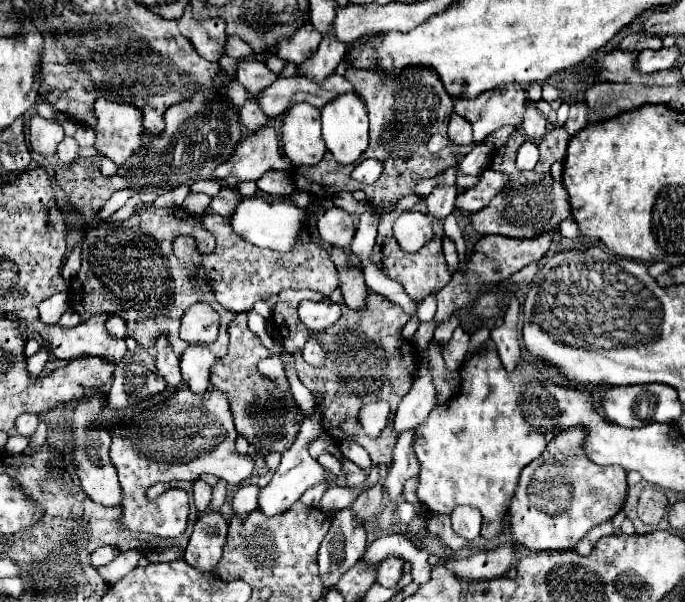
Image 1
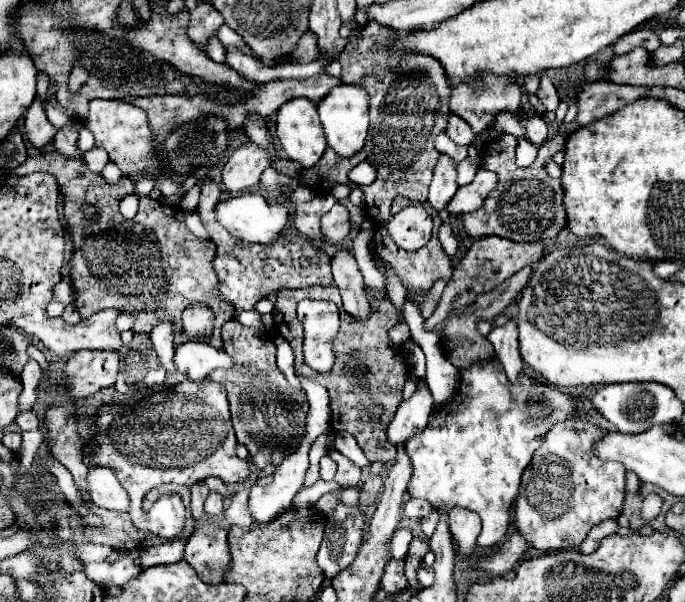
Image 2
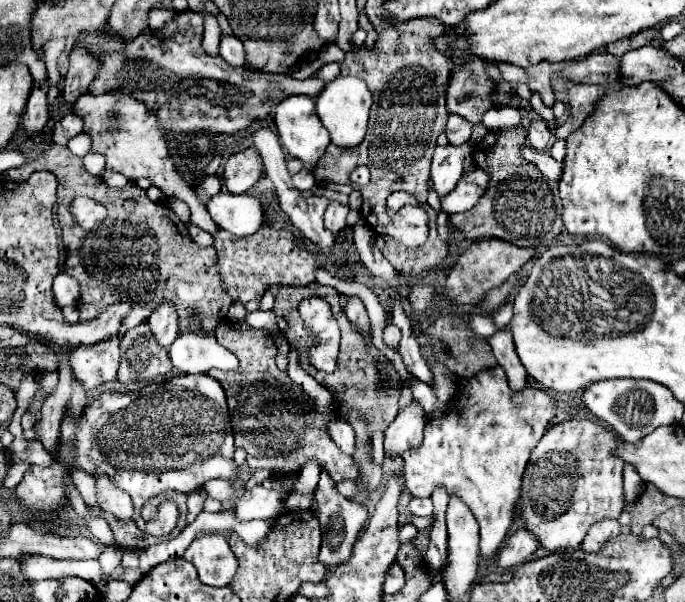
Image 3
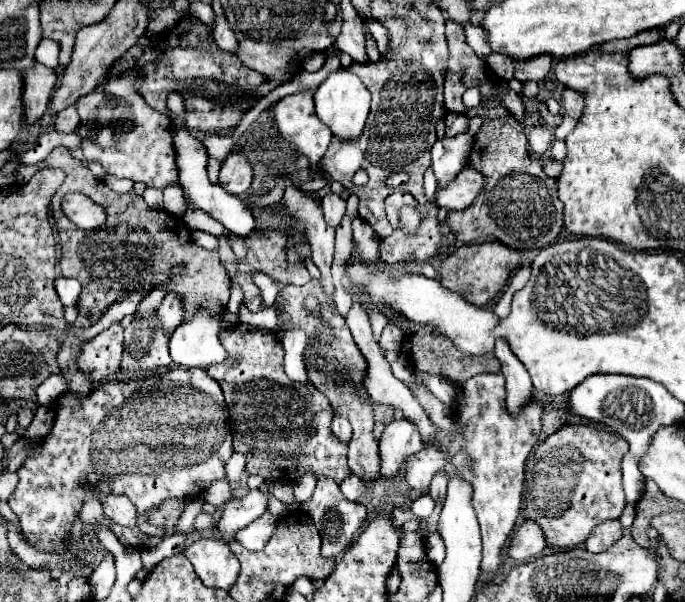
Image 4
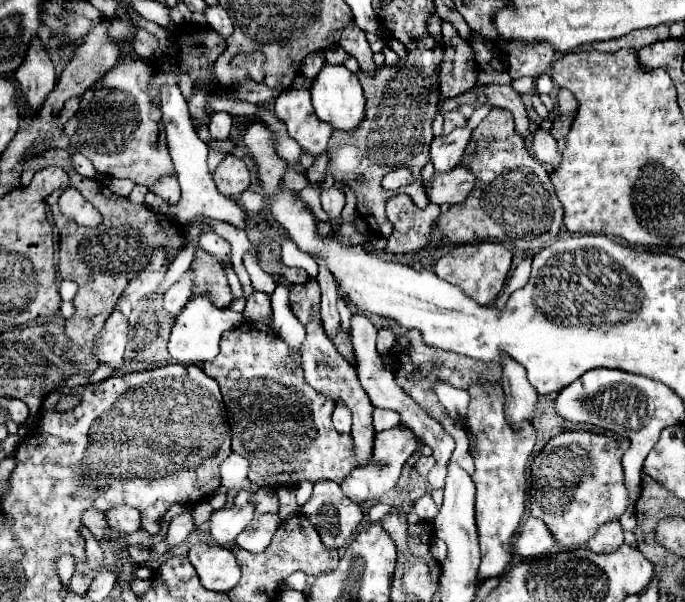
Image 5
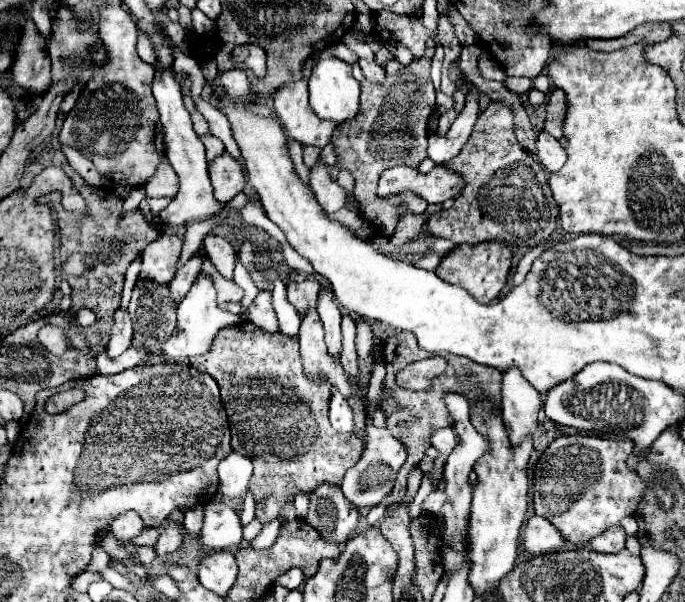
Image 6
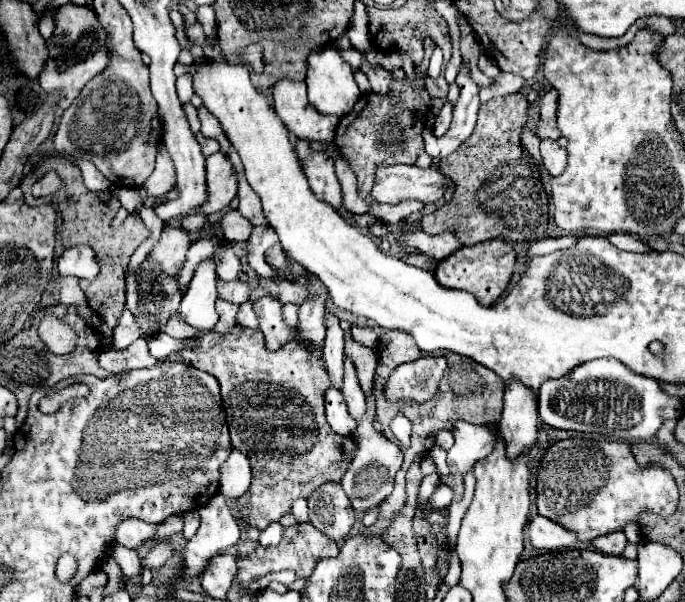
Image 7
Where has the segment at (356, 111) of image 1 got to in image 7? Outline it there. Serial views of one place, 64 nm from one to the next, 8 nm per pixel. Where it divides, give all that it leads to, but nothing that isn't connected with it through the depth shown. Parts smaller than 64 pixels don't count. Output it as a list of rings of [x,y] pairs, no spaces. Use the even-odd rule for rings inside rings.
[[[332,46],[310,50],[310,54],[306,56],[306,84],[308,84],[310,104],[318,112],[324,112],[324,114],[346,116],[354,108],[356,100],[360,98],[360,90],[358,90],[358,84],[354,80],[350,64],[344,62],[340,52]]]

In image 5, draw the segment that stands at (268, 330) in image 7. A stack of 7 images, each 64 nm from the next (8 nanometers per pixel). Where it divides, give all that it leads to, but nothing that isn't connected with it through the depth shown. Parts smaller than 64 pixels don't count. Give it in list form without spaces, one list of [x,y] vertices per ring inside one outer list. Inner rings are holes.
[[[254,290],[252,296],[246,300],[244,308],[244,318],[256,324],[262,324],[266,318],[272,318],[272,308],[270,308],[270,296],[264,292]]]

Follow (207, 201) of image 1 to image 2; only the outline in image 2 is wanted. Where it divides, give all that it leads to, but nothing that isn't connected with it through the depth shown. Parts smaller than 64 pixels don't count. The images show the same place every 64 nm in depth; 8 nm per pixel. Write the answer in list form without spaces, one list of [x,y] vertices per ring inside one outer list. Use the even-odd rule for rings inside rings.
[[[196,185],[181,199],[180,205],[182,208],[187,208],[188,210],[192,210],[192,212],[195,212],[198,207],[199,198],[200,188]]]

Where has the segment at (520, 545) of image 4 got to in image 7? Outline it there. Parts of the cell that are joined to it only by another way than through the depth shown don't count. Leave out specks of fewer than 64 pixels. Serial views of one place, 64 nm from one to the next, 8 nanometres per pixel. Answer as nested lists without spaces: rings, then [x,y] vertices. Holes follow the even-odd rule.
[[[536,516],[534,520],[530,520],[528,524],[528,538],[532,542],[534,548],[540,550],[558,550],[558,548],[570,548],[578,542],[576,534],[566,530],[564,526],[560,526],[558,522],[544,518],[544,516]]]

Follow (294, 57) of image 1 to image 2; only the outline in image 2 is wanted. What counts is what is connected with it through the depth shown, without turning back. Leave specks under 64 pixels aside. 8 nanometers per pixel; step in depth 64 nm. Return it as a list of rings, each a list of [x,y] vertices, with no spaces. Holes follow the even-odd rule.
[[[306,32],[300,38],[300,44],[296,46],[296,52],[292,52],[292,58],[298,62],[312,62],[318,56],[318,46],[316,46],[316,36],[312,32]]]

